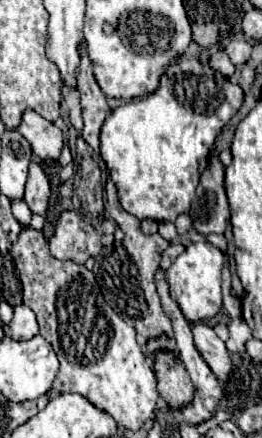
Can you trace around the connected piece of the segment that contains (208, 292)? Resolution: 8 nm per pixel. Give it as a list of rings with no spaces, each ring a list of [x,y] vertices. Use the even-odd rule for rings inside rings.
[[[193,243],[189,245],[167,269],[167,283],[171,297],[179,305],[181,313],[187,317],[187,321],[205,321],[215,317],[221,311],[221,271],[225,265],[225,253],[213,247],[211,243]]]

